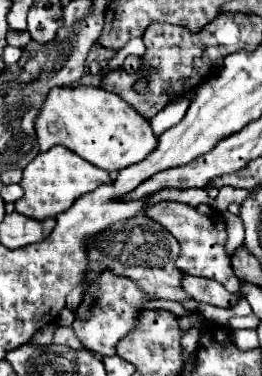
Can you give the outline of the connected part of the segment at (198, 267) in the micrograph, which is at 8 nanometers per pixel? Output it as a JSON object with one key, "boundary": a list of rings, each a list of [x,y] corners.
{"boundary":[[[160,201],[160,203],[152,205],[150,209],[146,209],[146,215],[150,215],[150,219],[162,223],[178,239],[182,251],[180,251],[180,257],[176,259],[176,267],[182,273],[214,279],[220,285],[224,285],[230,293],[240,291],[240,281],[234,275],[232,265],[230,265],[230,257],[224,251],[226,225],[224,225],[222,213],[218,213],[210,205],[192,207],[192,205],[178,203],[178,201]]]}

